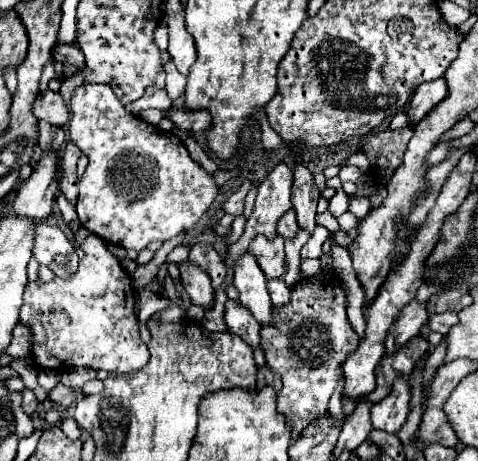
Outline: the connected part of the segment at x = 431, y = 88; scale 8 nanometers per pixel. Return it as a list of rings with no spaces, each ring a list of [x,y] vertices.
[[[445,77],[419,85],[419,89],[413,93],[409,109],[407,109],[409,127],[415,127],[423,117],[427,117],[433,111],[433,107],[437,107],[447,95],[449,95],[449,89],[445,83]]]

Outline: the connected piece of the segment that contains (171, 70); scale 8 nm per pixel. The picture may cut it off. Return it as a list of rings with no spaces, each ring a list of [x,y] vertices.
[[[169,61],[169,63],[165,65],[165,71],[167,71],[167,85],[165,85],[165,91],[167,91],[167,95],[171,97],[171,101],[175,101],[175,99],[179,99],[179,97],[183,95],[187,77],[177,71],[177,67],[173,65],[173,61]]]

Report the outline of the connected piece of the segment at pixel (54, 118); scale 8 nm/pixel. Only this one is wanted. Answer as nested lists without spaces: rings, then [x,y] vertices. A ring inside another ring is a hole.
[[[45,91],[37,99],[37,105],[33,105],[33,111],[39,119],[53,123],[53,125],[67,125],[69,121],[69,109],[61,101],[61,95],[55,91]]]

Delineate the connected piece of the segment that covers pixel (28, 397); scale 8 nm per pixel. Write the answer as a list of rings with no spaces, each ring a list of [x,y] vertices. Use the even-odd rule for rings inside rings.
[[[25,387],[25,389],[23,389],[23,409],[25,409],[29,415],[33,415],[33,413],[37,411],[37,405],[39,405],[39,401],[37,401],[35,393]]]

